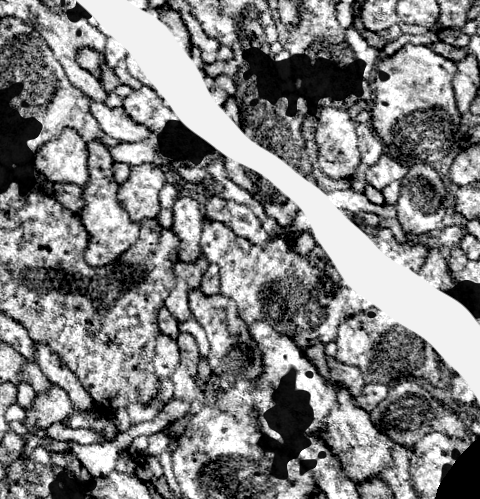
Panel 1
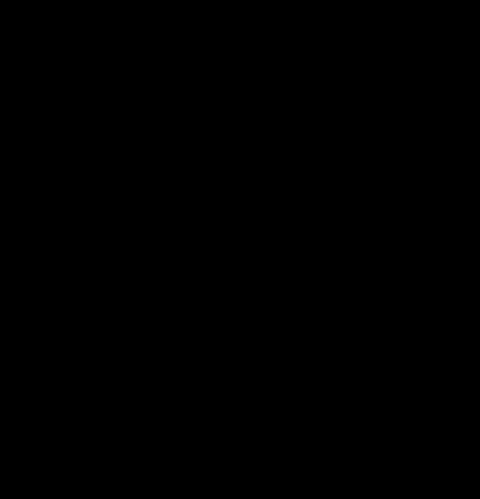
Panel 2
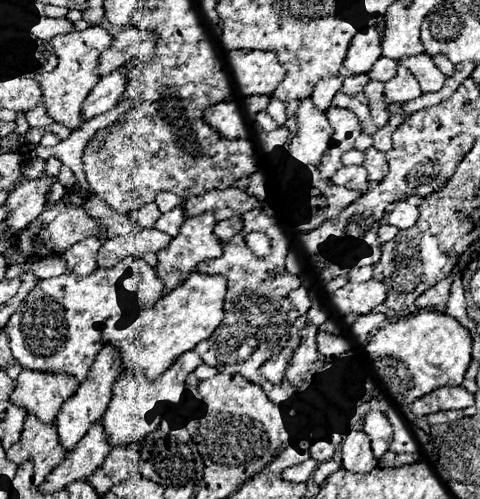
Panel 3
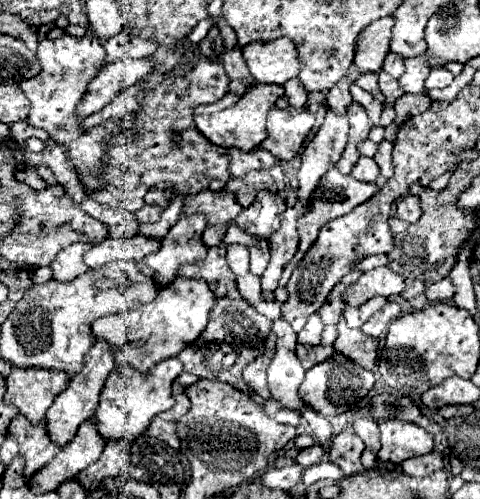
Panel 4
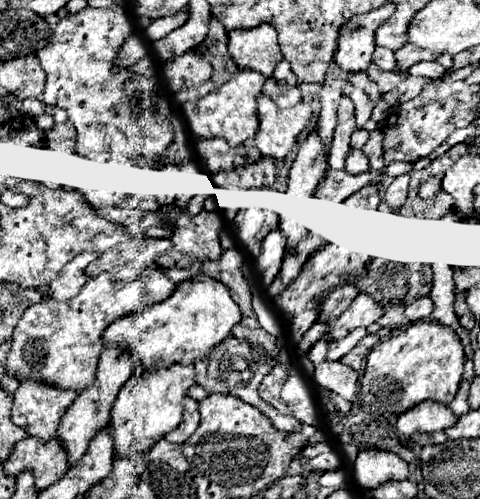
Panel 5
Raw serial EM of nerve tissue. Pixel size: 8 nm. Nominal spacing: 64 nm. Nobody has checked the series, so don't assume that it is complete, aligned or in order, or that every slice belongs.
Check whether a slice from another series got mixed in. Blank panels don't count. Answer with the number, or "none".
none

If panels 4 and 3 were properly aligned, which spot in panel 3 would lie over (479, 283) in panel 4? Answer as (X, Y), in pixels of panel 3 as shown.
(469, 289)

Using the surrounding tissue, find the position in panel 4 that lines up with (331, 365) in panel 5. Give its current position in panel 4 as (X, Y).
(355, 330)

